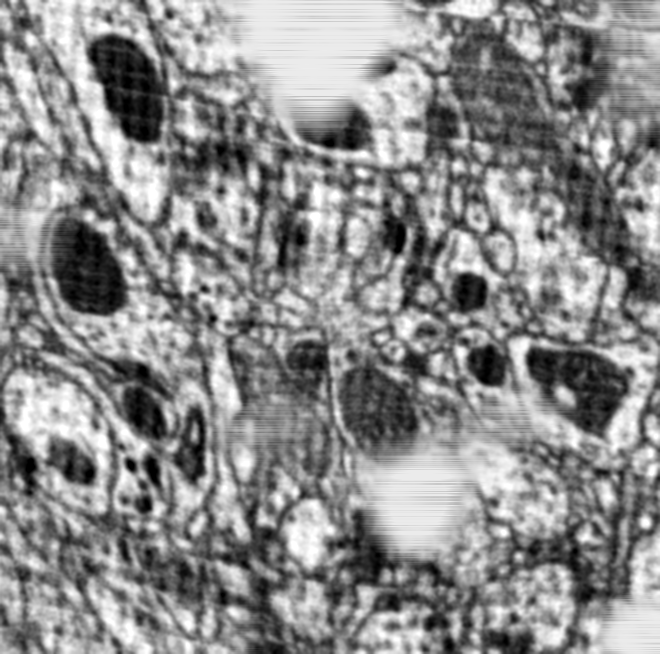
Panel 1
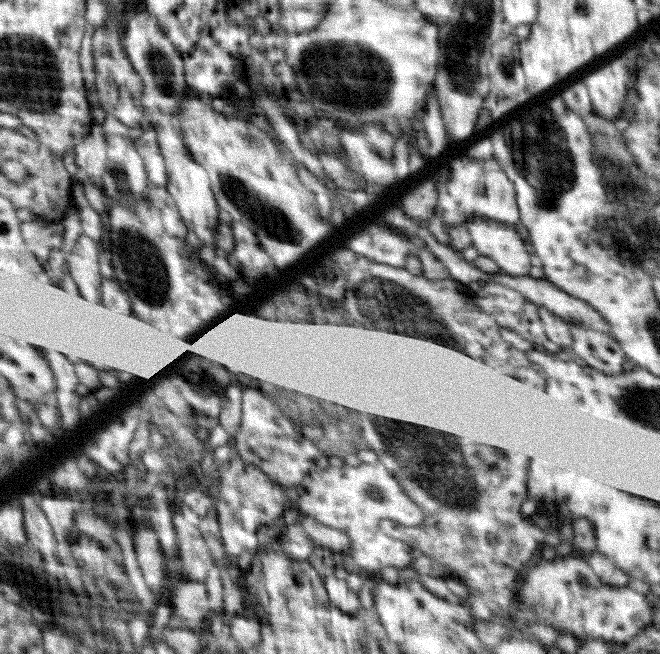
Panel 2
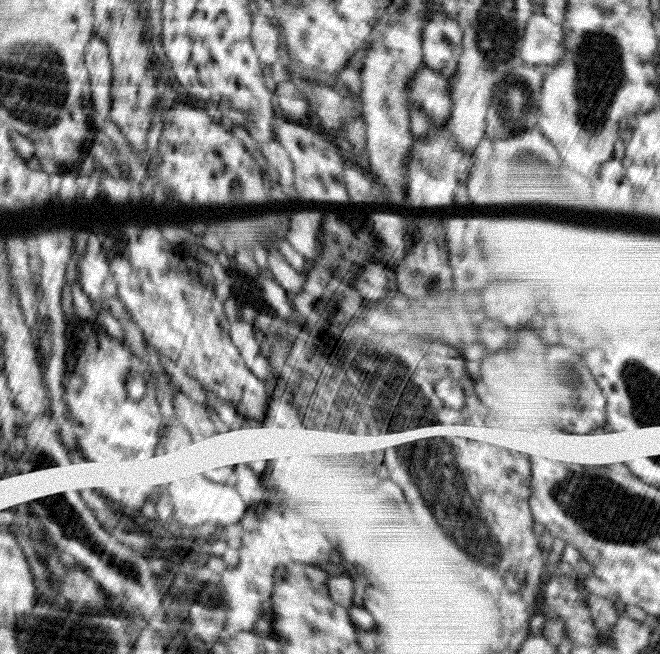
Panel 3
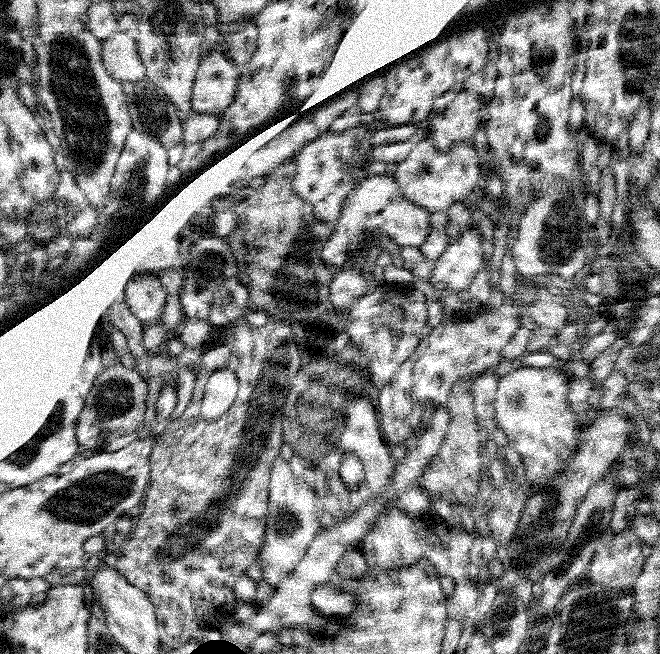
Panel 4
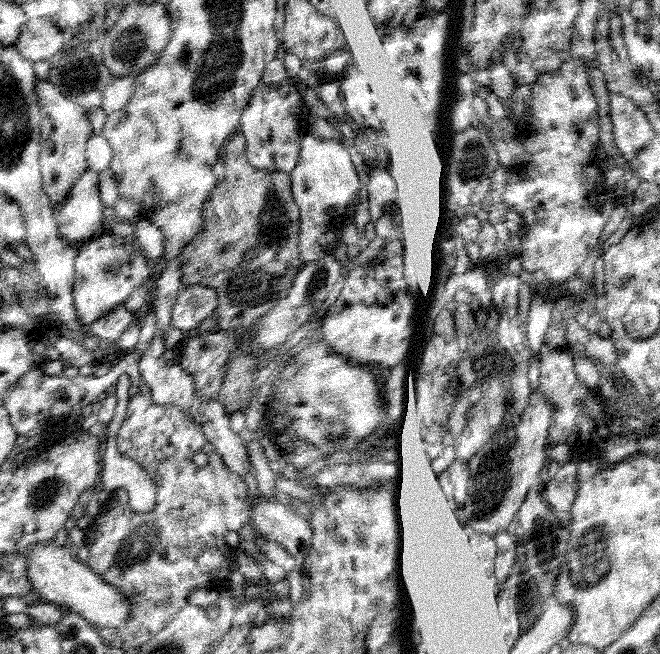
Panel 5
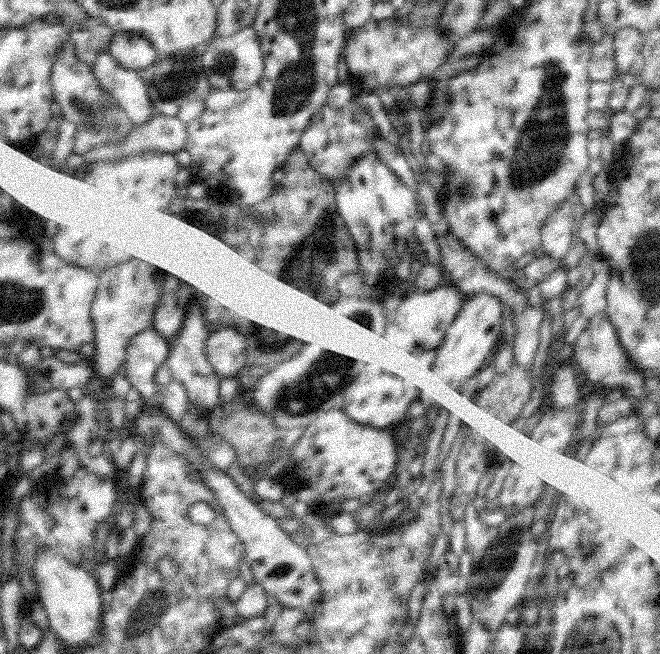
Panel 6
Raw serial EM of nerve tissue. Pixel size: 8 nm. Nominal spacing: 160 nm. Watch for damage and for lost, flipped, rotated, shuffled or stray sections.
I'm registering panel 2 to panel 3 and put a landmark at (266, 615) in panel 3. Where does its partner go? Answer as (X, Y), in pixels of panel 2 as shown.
(246, 571)

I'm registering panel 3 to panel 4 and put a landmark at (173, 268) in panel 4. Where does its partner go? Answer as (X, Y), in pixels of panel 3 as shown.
(472, 289)

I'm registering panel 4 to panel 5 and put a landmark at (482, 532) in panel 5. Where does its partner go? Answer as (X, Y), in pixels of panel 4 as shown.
(511, 607)

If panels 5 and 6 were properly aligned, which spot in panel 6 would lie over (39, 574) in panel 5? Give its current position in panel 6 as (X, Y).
(70, 622)

